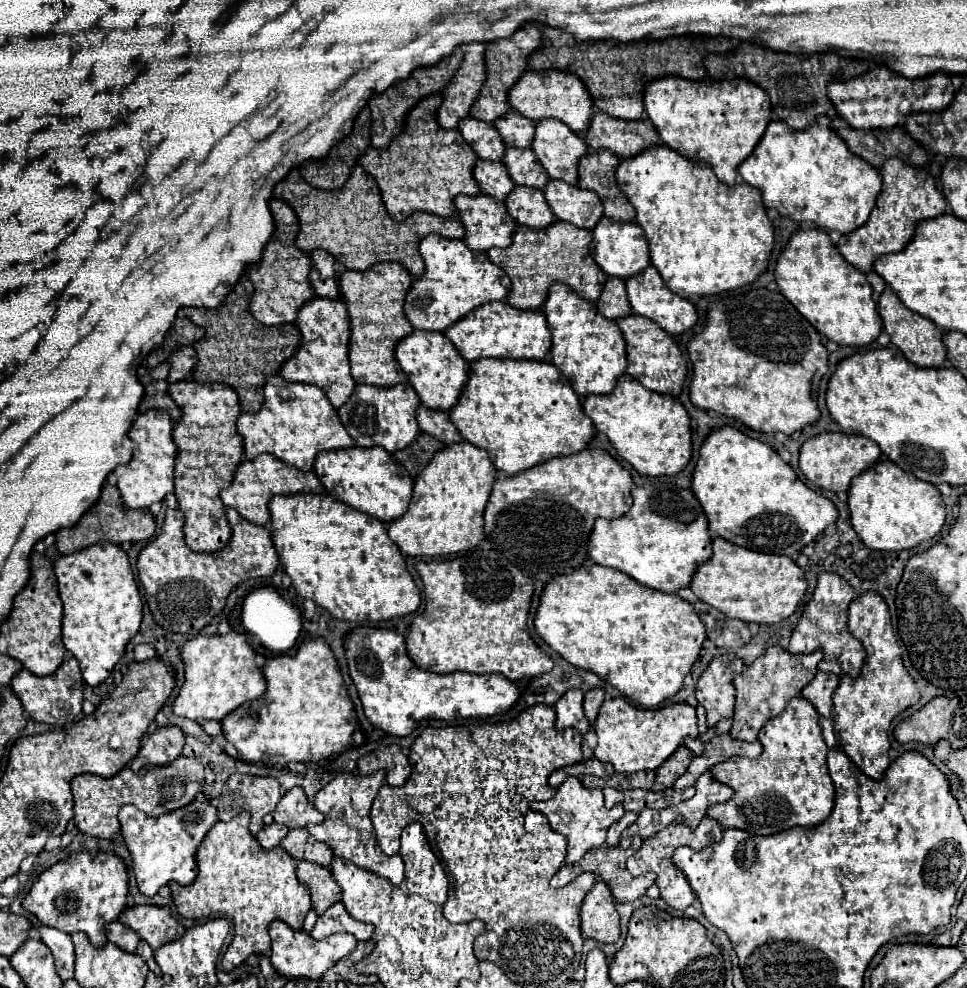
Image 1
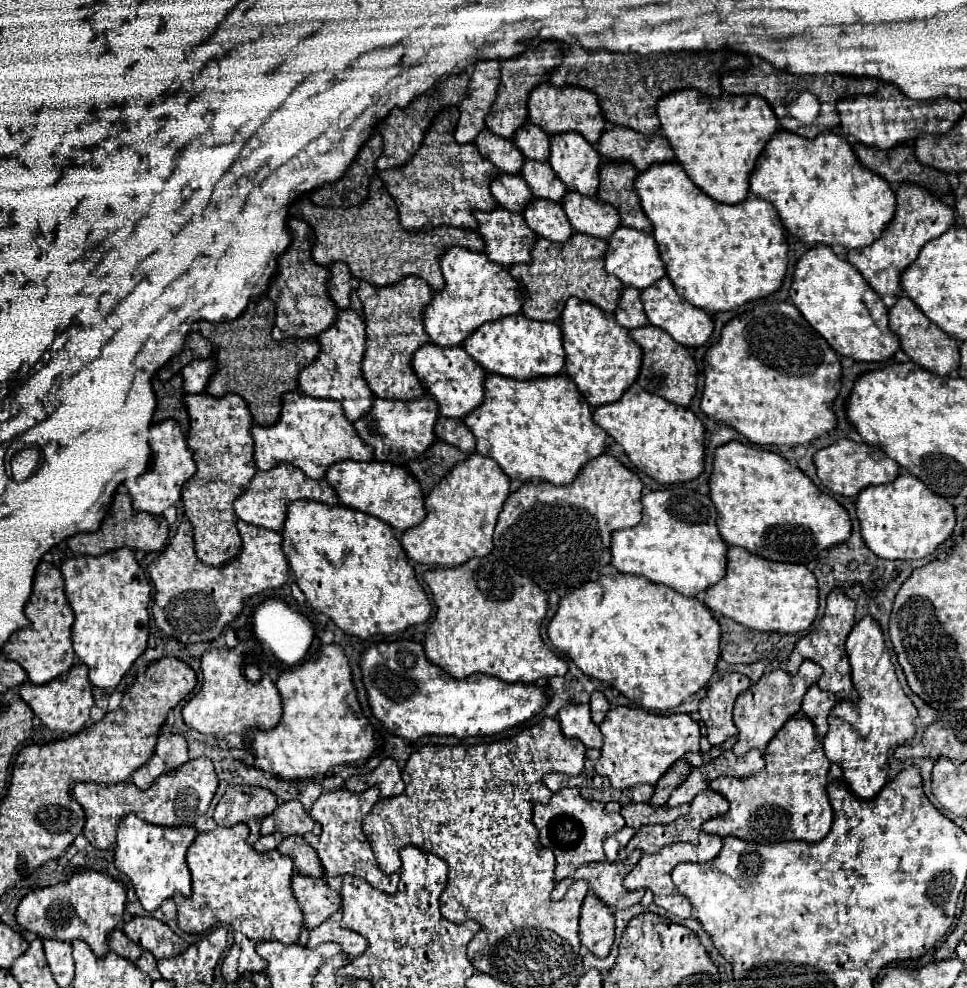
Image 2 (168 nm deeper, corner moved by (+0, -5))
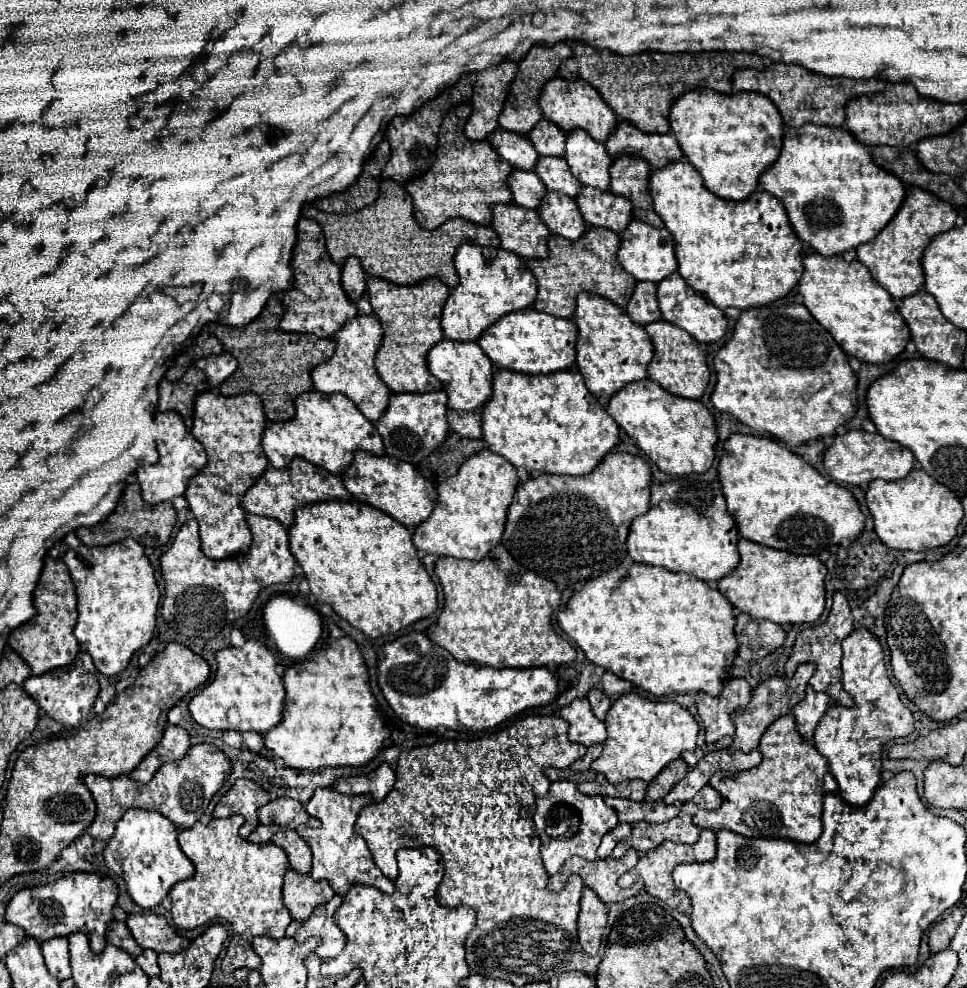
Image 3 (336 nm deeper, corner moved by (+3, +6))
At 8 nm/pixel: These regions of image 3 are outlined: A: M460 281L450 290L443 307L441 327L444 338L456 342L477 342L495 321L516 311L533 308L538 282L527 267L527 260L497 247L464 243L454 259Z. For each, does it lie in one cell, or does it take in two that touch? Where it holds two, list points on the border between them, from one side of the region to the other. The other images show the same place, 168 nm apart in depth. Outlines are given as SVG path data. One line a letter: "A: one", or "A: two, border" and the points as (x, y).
A: one

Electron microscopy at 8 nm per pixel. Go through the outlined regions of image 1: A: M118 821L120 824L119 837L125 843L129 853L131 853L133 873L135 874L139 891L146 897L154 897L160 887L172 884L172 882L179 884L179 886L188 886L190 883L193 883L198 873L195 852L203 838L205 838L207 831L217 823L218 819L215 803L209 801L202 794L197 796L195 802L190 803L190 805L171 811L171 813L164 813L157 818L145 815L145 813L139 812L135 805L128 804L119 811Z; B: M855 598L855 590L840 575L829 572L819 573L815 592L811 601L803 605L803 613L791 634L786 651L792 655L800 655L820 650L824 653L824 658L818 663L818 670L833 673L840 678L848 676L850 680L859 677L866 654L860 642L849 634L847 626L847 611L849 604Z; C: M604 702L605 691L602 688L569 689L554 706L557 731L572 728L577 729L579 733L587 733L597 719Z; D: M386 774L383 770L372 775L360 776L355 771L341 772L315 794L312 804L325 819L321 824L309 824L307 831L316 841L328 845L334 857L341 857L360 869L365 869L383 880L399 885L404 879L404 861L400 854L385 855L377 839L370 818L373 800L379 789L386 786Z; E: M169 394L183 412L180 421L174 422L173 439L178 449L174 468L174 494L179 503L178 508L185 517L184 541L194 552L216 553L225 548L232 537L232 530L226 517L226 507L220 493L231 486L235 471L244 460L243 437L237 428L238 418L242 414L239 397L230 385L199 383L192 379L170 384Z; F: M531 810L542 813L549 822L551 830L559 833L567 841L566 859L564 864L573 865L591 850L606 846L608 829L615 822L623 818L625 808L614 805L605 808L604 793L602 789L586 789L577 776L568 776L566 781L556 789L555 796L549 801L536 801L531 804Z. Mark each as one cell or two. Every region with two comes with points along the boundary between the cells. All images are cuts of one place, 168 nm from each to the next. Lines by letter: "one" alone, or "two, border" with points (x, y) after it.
A: one
B: one
C: two, border (585, 689), (582, 706), (584, 715), (591, 724)
D: one
E: one
F: one

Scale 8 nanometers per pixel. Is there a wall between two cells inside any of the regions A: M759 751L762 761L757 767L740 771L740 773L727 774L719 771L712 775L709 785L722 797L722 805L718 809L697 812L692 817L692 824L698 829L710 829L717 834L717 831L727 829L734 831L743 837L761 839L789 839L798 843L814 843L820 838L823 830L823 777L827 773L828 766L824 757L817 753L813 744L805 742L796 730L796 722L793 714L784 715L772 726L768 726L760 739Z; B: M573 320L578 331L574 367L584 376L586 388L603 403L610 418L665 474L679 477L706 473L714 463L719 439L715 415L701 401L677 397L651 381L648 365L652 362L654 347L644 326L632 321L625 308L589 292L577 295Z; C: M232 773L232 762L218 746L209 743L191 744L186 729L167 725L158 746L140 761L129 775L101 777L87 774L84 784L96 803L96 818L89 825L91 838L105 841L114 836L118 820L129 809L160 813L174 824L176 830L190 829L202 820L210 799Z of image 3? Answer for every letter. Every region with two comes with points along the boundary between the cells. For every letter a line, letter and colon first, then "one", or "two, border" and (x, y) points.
A: one
B: two, border (648, 378), (629, 382), (608, 400), (606, 406)
C: two, border (191, 744), (184, 756), (178, 760), (166, 762), (148, 782), (139, 782), (127, 776)

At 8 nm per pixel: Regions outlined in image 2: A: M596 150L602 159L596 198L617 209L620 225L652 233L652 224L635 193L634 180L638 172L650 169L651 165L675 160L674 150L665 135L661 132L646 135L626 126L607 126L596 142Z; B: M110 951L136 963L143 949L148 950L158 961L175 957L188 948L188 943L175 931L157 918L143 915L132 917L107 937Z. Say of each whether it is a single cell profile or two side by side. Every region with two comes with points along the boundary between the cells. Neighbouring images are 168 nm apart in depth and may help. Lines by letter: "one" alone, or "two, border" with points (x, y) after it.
A: two, border (602, 161), (625, 160), (638, 171)
B: two, border (121, 927), (121, 930), (142, 949)

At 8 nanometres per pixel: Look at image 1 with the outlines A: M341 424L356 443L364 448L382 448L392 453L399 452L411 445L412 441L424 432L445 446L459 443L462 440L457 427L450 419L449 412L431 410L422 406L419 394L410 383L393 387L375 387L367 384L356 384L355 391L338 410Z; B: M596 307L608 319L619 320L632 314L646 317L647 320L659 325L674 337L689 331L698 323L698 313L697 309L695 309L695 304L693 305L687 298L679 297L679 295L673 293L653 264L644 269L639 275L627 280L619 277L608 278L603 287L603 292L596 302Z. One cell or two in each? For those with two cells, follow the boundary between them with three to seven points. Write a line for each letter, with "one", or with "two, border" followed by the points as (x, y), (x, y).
A: two, border (421, 406), (415, 413), (421, 432)
B: two, border (625, 280), (627, 299), (634, 313)

